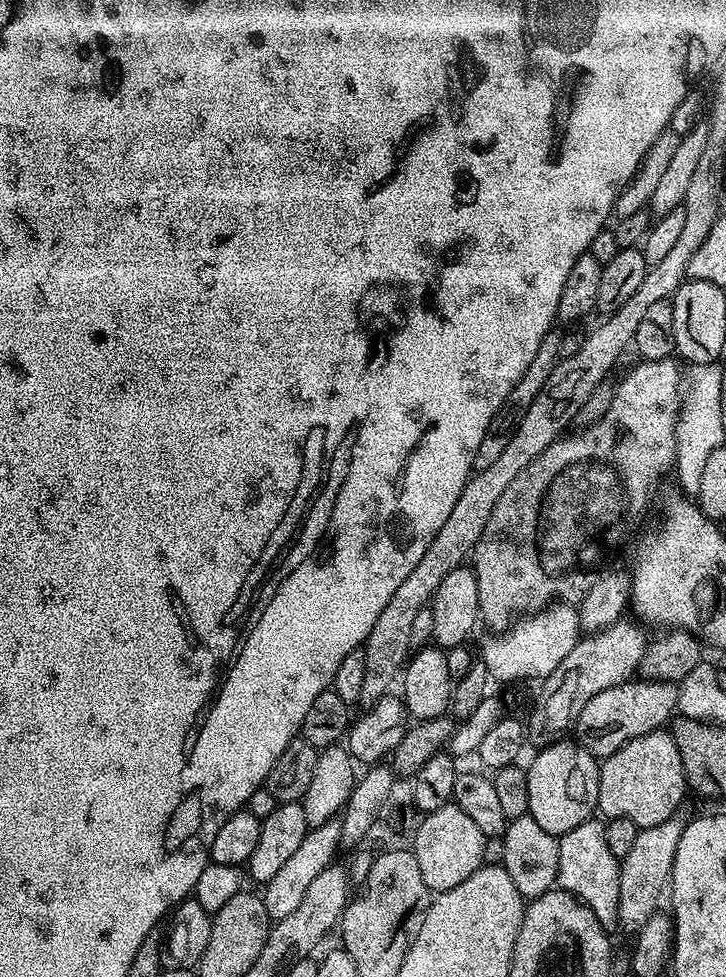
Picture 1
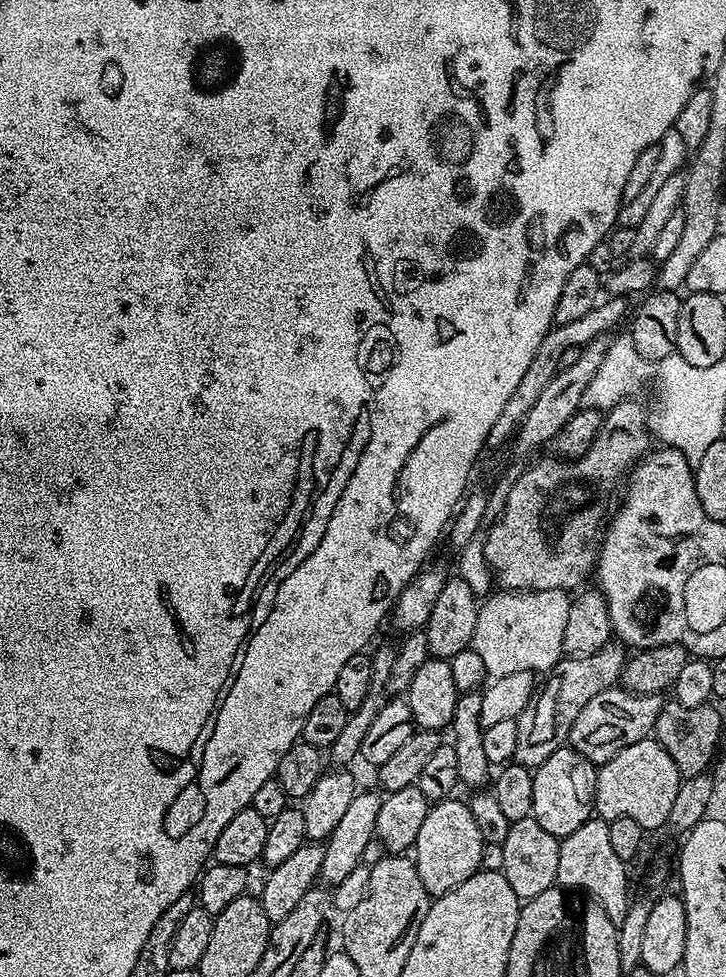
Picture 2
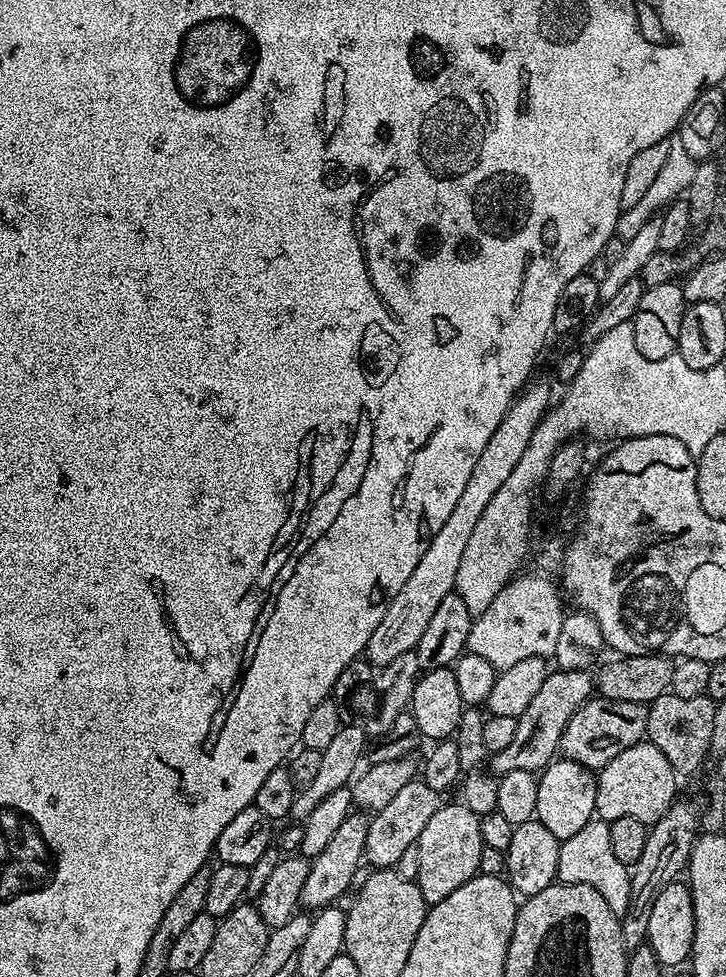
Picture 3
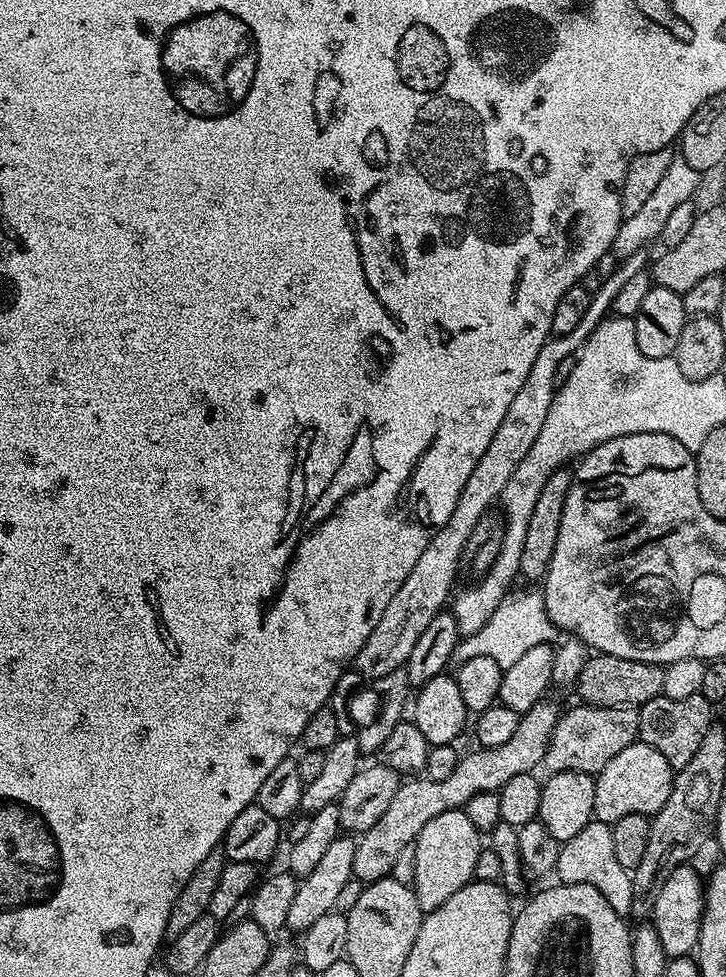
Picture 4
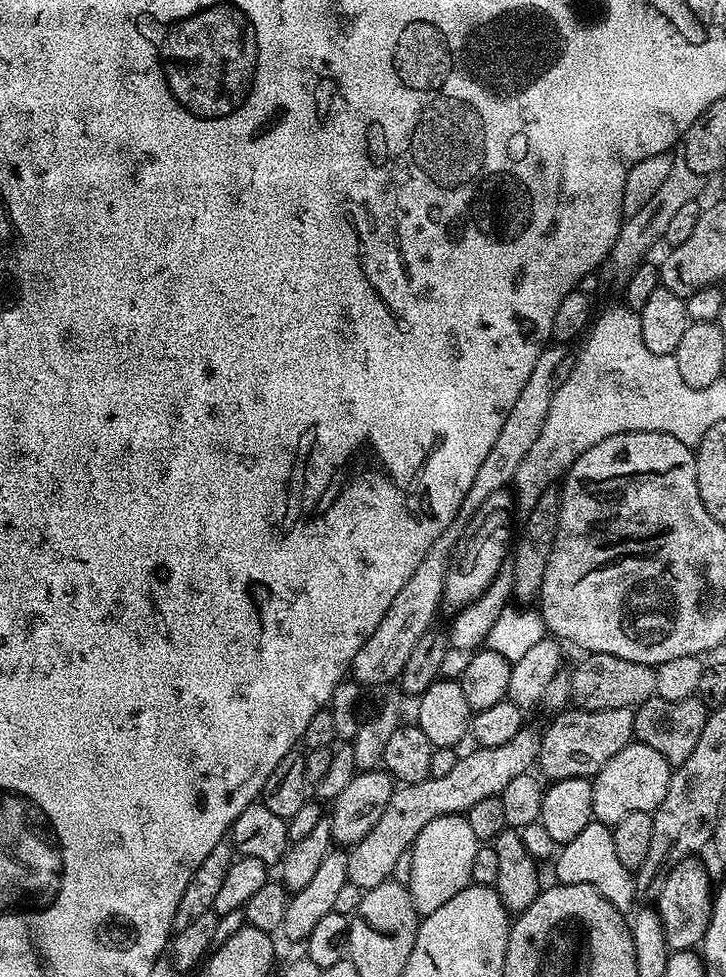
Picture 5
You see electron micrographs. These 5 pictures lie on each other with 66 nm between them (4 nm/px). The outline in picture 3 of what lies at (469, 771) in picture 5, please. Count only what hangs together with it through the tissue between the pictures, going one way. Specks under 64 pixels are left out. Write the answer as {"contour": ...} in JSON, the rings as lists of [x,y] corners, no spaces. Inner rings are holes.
{"contour":[[[566,669],[549,671],[546,682],[542,682],[542,690],[534,694],[530,706],[522,710],[522,714],[516,717],[518,730],[514,739],[506,746],[506,750],[495,753],[490,760],[490,768],[493,773],[503,774],[510,770],[530,770],[539,773],[557,759],[560,752],[562,734],[574,718],[574,714],[588,700],[594,696],[593,677],[584,670]],[[417,778],[406,782],[406,786],[402,786],[402,790],[398,790],[398,794],[394,794],[394,798],[390,798],[387,806],[382,806],[382,810],[378,810],[369,819],[368,829],[366,830],[366,846],[364,847],[364,858],[373,869],[381,868],[395,869],[396,864],[404,855],[413,851],[414,845],[418,837],[422,834],[422,830],[426,827],[426,822],[430,822],[430,818],[434,818],[434,814],[438,814],[442,803],[441,793],[430,790],[430,786],[426,786],[423,779]]]}

